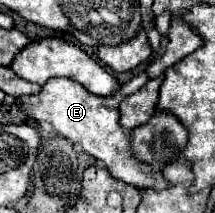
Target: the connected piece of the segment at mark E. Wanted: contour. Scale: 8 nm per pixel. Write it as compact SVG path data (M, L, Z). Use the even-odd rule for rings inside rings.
M142 72L142 74L134 76L130 82L126 82L114 96L104 98L104 96L90 94L82 84L78 84L70 78L54 78L54 80L48 80L40 88L38 94L20 96L18 104L28 110L28 116L32 120L48 122L60 136L64 136L72 144L80 144L84 148L84 152L94 156L96 160L100 160L114 178L118 178L126 184L132 184L136 188L160 190L160 188L166 188L168 182L162 180L162 174L154 172L152 166L142 164L136 158L132 158L132 154L130 154L130 134L118 124L120 102L128 94L138 92L146 82L148 82L148 76L146 76L146 72Z

